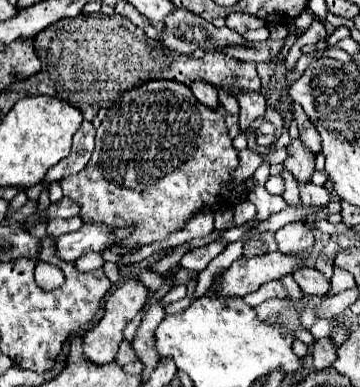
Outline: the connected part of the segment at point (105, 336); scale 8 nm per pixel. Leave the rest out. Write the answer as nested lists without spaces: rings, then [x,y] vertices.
[[[138,279],[126,281],[124,285],[120,285],[120,287],[110,295],[110,299],[106,301],[106,307],[104,307],[104,319],[102,319],[96,327],[92,327],[90,331],[84,333],[84,355],[86,355],[88,361],[92,361],[92,363],[96,363],[96,365],[106,365],[106,363],[114,361],[114,357],[116,357],[116,353],[118,353],[118,347],[120,347],[120,341],[124,339],[124,335],[122,335],[124,327],[126,327],[126,325],[132,321],[132,317],[144,307],[148,295],[150,295],[148,287],[144,287]]]

